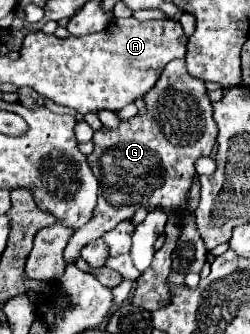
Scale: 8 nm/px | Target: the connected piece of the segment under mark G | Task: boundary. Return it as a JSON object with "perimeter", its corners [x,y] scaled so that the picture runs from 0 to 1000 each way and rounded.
{"perimeter":[[[740,180],[676,186],[668,204],[652,204],[620,263],[604,263],[604,275],[588,275],[588,287],[572,287],[572,305],[588,323],[572,341],[540,341],[532,353],[476,365],[468,383],[404,377],[372,401],[380,449],[348,467],[348,491],[356,491],[364,515],[380,521],[380,533],[396,539],[396,599],[388,599],[364,665],[348,665],[332,683],[316,683],[252,749],[252,778],[268,796],[308,784],[316,749],[332,737],[348,737],[364,719],[388,719],[412,707],[412,671],[460,677],[500,653],[516,659],[556,617],[588,617],[588,623],[652,617],[660,629],[716,617],[716,611],[732,617],[748,605],[748,581],[756,581],[756,563],[772,545],[764,533],[780,521],[780,479],[796,467],[844,461],[844,449],[860,437],[868,371],[852,359],[844,299],[828,287],[820,251],[804,240],[780,240],[756,228],[756,216],[740,204]]]}

